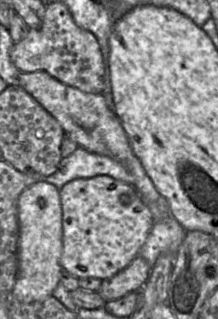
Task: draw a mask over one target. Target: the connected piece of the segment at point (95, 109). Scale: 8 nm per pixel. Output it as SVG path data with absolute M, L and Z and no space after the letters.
M45 71L20 72L17 83L28 92L61 125L65 136L73 139L79 147L90 152L108 156L123 164L134 177L134 187L144 201L163 201L141 162L134 155L126 133L110 109L103 93L86 93L66 85Z

